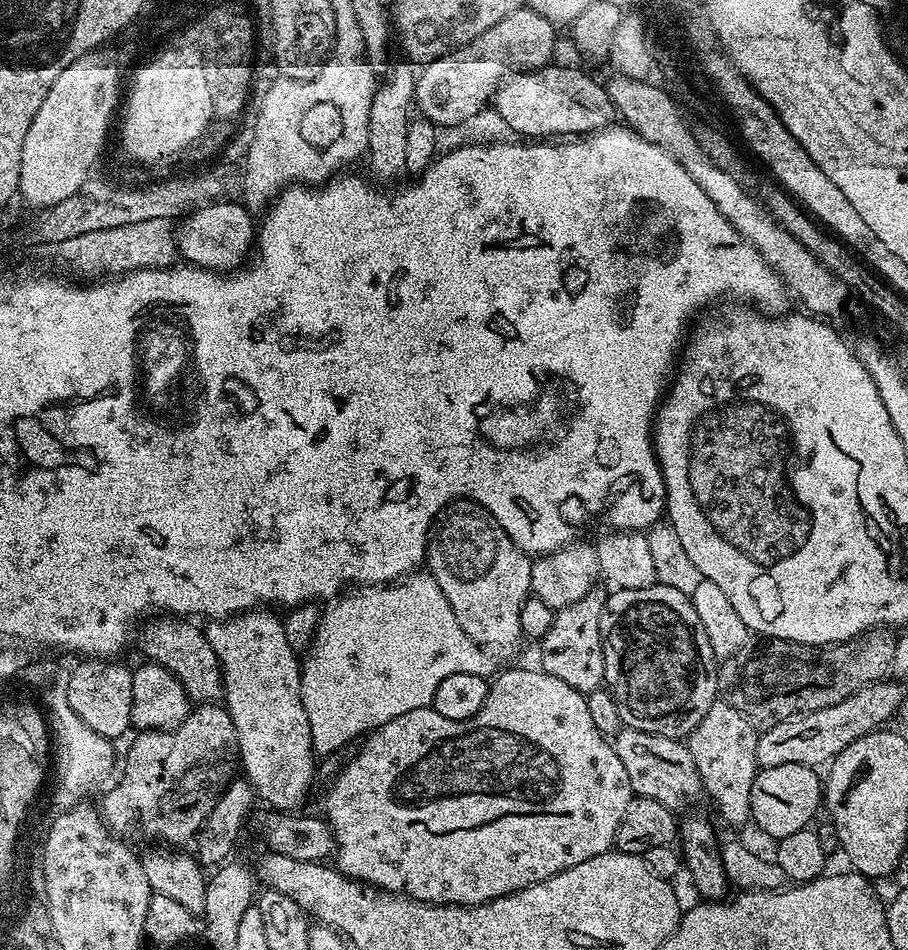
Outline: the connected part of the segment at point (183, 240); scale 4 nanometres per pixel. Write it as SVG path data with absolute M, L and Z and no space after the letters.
M219 202L199 208L188 213L179 221L175 229L176 250L181 257L185 256L189 265L197 268L207 268L210 272L227 274L243 265L246 257L254 248L254 224L252 228L252 216L243 203L228 204L229 202Z

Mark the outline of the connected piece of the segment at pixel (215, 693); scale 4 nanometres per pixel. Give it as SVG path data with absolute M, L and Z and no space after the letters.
M184 618L149 619L140 632L140 648L147 659L154 664L161 664L170 674L182 682L189 701L216 702L224 691L224 676L220 672L218 656L214 654L214 646L210 646L207 635L195 628L195 623Z

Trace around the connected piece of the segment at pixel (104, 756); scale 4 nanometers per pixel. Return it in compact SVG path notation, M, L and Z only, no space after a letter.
M61 691L60 693L54 692L51 694L49 700L48 700L48 712L46 708L46 721L47 721L47 729L49 731L50 739L51 739L51 751L50 756L52 759L52 780L54 776L54 782L56 784L56 790L54 792L54 796L52 798L52 802L54 804L54 812L55 813L61 813L64 811L67 811L67 808L72 807L74 805L78 805L80 803L83 803L87 798L88 795L90 795L92 792L96 791L110 776L114 764L118 762L118 756L116 760L116 752L114 750L115 743L113 741L105 739L104 736L98 734L96 731L92 730L90 727L86 726L85 722L83 722L82 718L78 716L78 714L75 714L73 708L69 704L69 700L67 698L67 695L64 695Z

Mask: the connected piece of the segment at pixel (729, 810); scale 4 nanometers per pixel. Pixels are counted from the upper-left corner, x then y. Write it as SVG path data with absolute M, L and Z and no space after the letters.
M717 702L698 722L686 743L694 758L703 791L712 798L721 816L730 824L748 824L752 818L750 794L758 771L756 763L757 729L727 702Z

